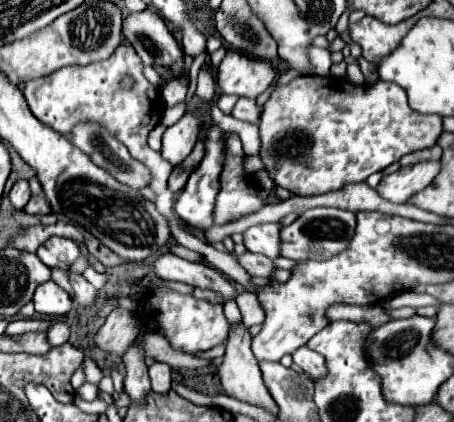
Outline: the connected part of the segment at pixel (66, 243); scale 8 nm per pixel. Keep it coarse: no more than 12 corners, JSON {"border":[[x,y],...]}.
{"border":[[49,237],[37,257],[51,269],[69,269],[81,255],[67,237]]}

